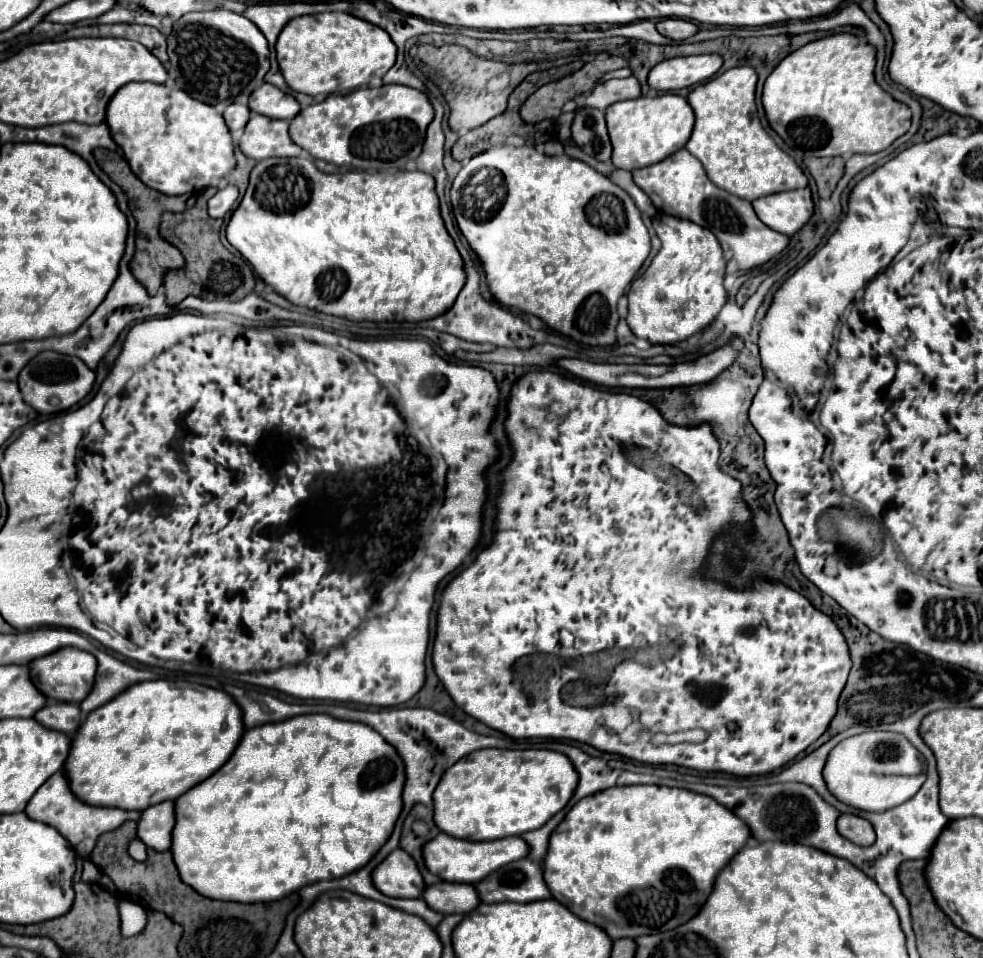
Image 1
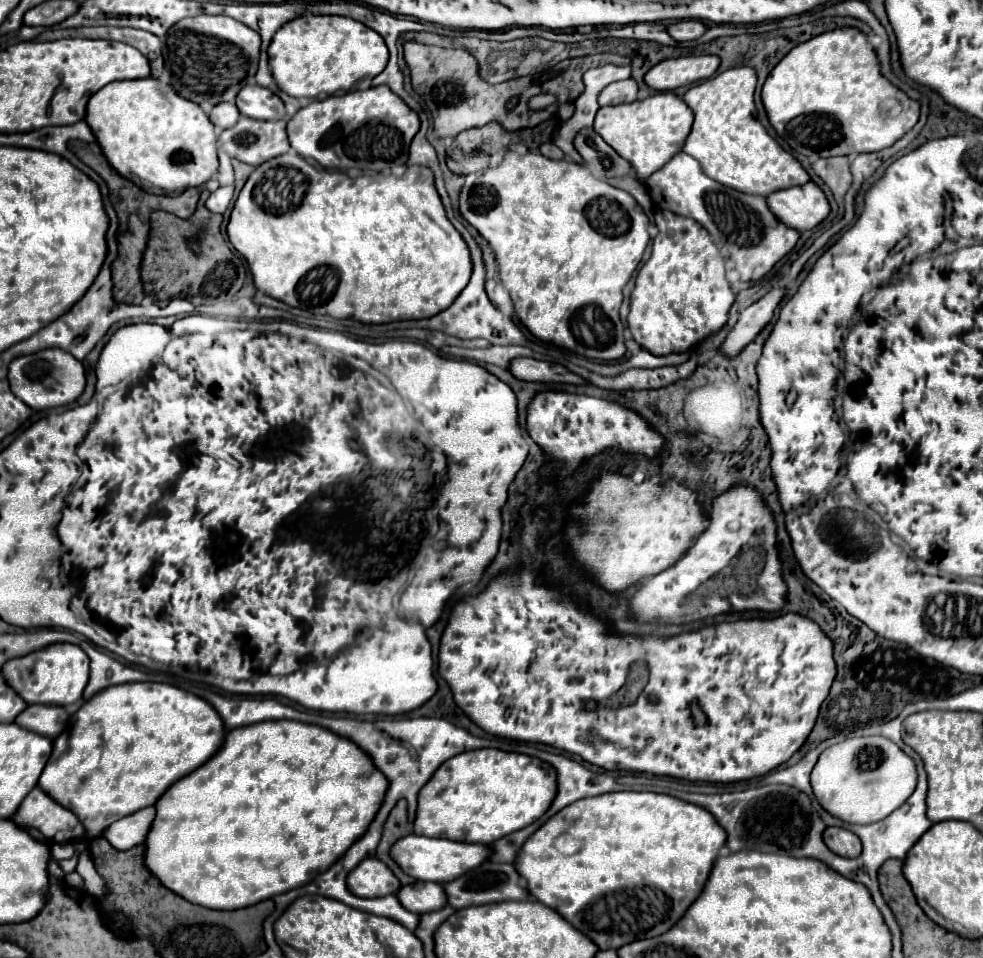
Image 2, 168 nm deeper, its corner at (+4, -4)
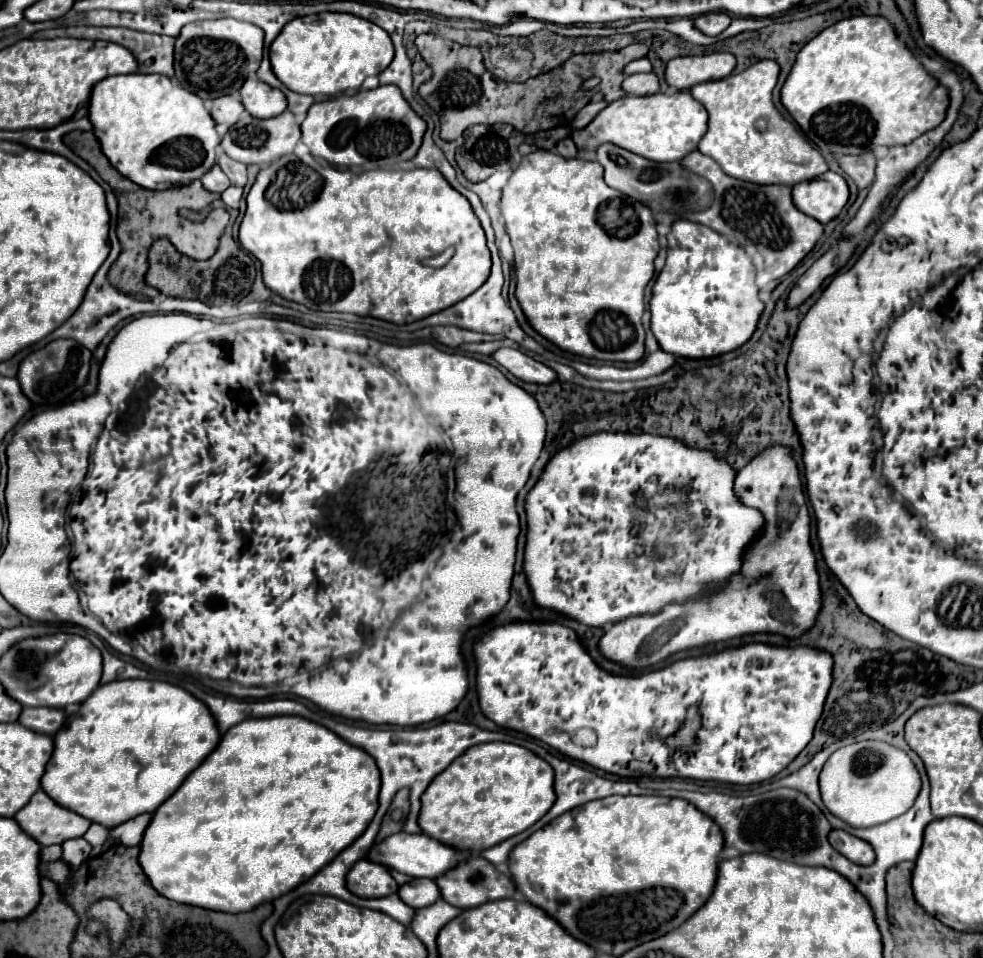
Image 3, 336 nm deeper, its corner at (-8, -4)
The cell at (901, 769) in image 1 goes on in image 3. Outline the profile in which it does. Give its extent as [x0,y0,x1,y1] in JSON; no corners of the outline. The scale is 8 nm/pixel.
[820,740,922,828]

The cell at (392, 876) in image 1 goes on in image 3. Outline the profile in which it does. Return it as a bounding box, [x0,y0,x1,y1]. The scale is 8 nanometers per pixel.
[346,860,398,898]

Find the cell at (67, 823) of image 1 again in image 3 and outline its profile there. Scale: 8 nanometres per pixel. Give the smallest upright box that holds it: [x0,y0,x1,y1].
[14,790,90,846]

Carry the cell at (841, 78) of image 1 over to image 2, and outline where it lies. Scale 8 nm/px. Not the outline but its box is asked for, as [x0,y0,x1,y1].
[762,26,920,160]

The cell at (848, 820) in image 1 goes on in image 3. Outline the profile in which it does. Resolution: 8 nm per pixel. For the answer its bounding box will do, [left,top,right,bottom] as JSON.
[828,830,874,864]

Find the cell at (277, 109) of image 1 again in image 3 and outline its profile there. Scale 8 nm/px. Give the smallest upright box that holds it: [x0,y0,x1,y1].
[240,80,286,118]

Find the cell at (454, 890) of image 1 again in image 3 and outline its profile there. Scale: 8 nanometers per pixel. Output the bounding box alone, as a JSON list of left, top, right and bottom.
[398,880,440,910]

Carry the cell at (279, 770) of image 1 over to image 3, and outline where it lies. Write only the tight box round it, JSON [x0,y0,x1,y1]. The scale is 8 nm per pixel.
[140,716,380,912]

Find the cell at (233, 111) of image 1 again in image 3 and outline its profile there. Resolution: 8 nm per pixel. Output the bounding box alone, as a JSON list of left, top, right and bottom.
[212,98,244,124]

